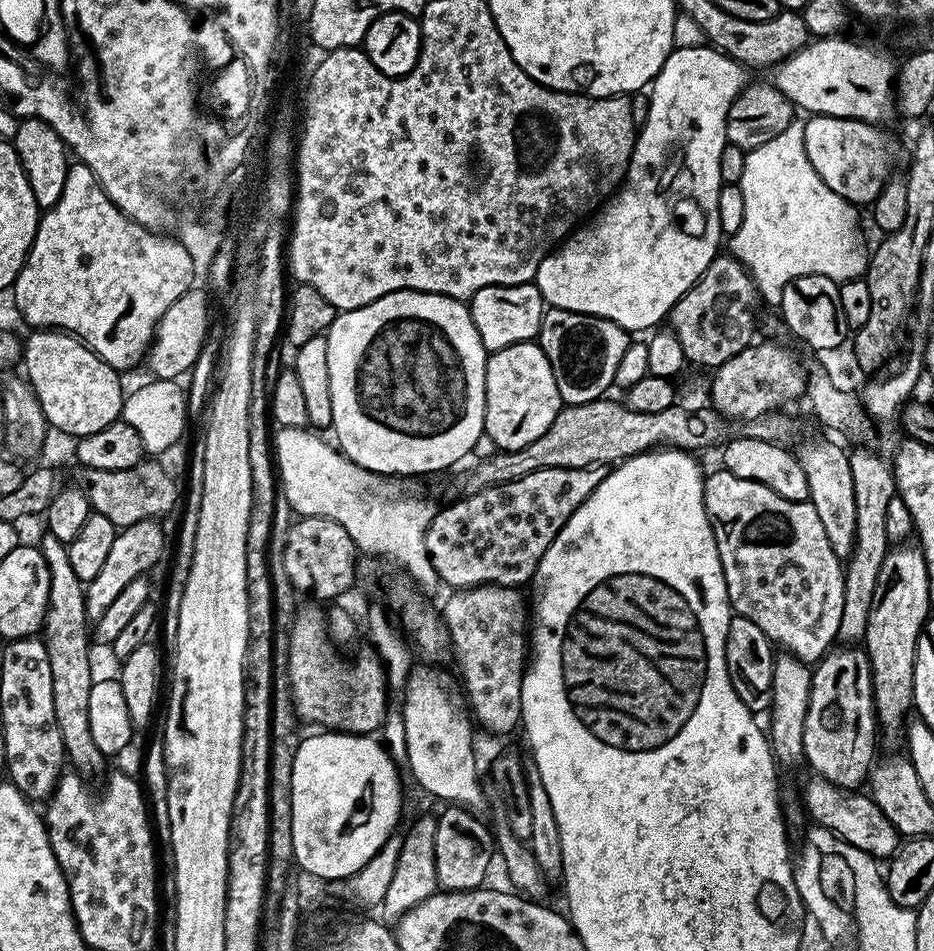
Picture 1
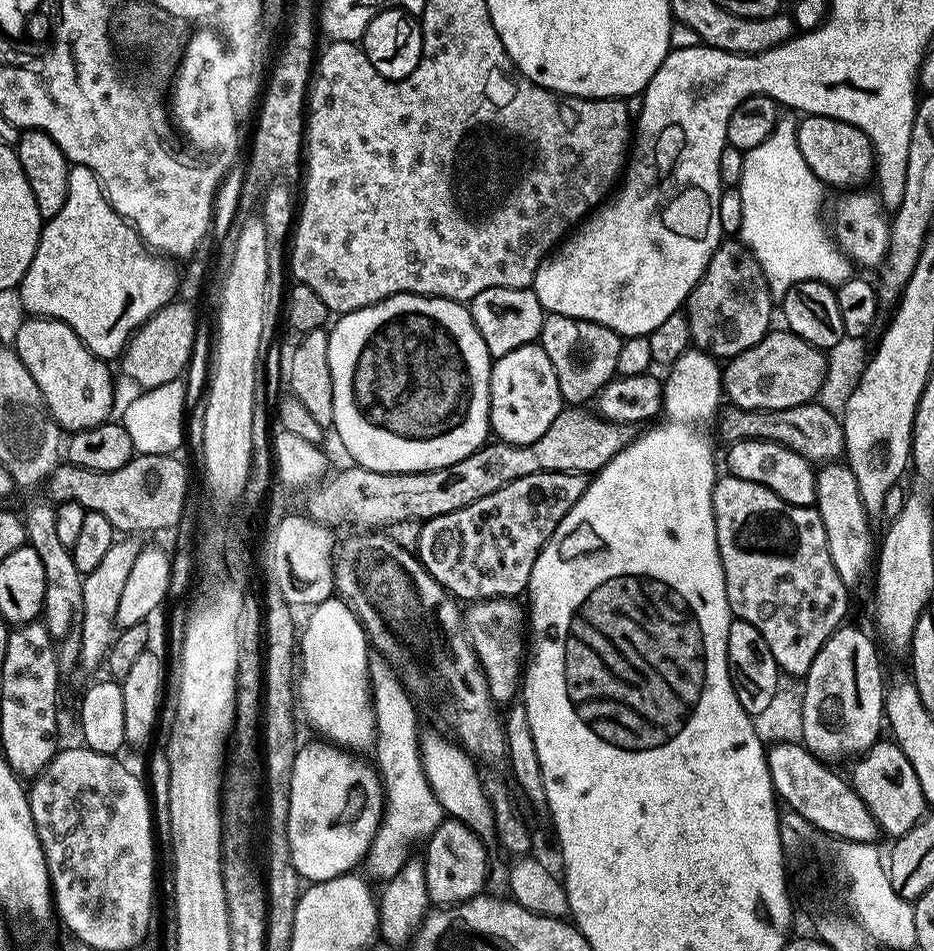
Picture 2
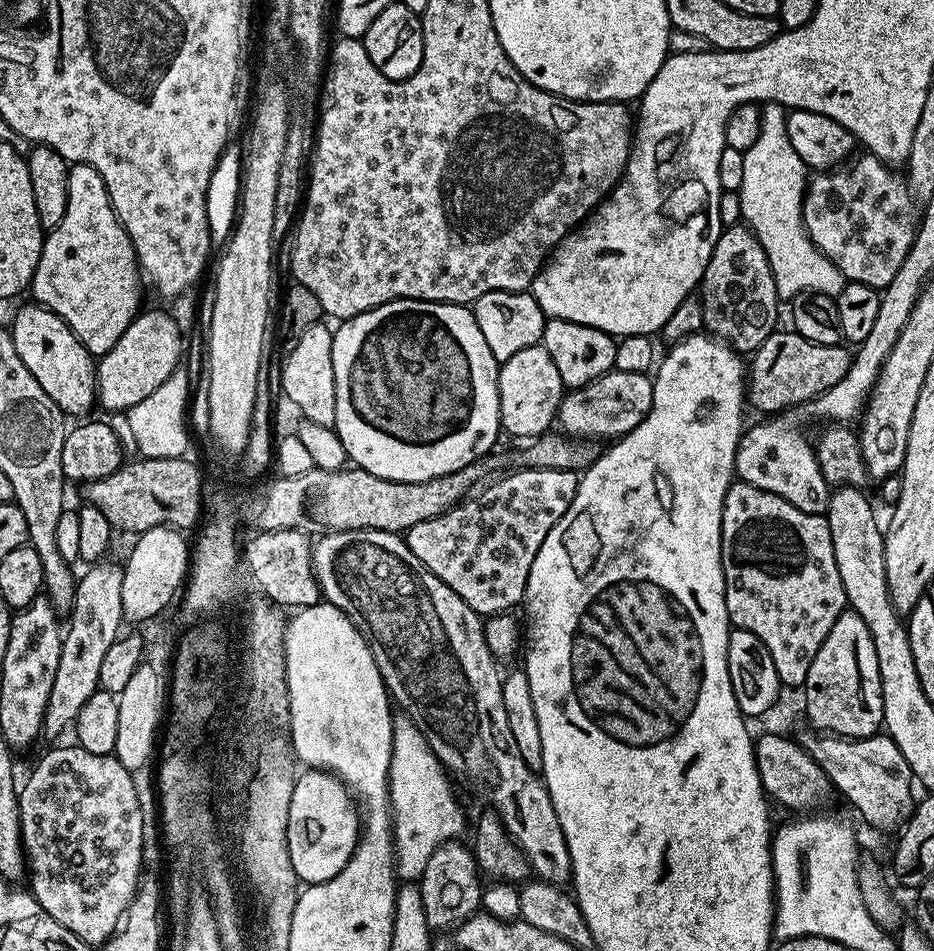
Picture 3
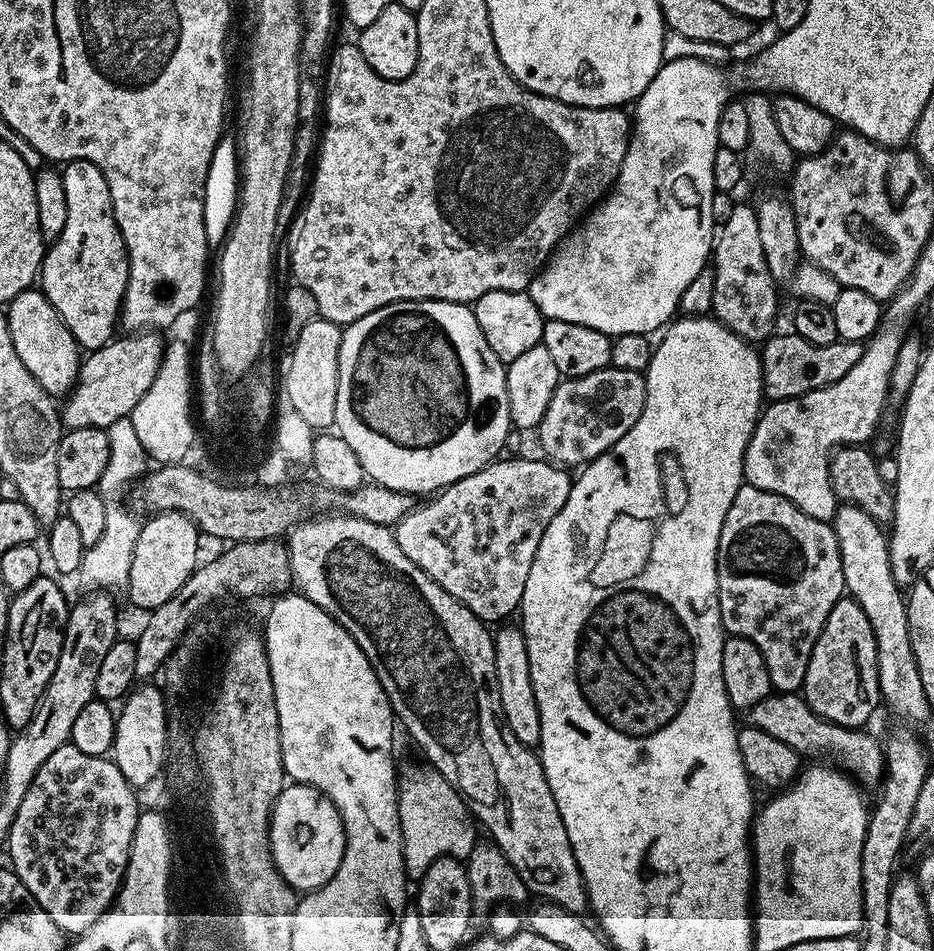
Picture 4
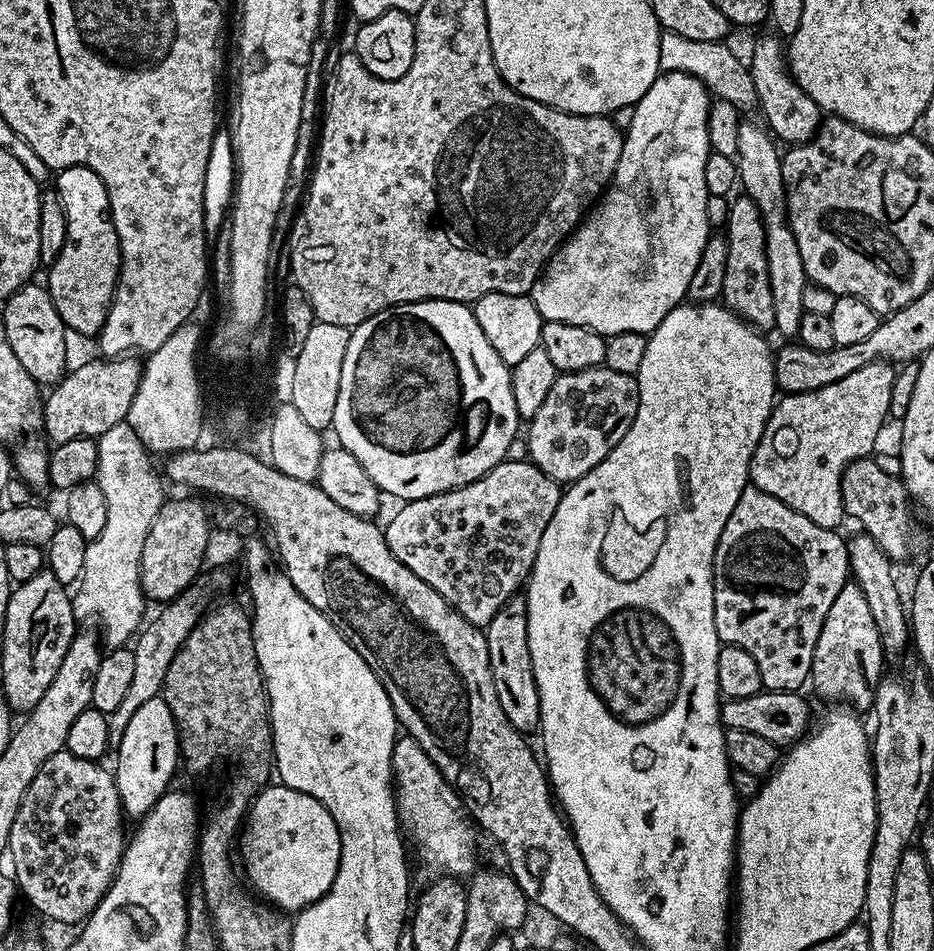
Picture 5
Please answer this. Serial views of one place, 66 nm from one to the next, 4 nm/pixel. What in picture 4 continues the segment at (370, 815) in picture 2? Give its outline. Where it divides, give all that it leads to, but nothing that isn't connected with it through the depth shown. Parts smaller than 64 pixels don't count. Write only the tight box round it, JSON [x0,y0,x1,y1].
[268,783,343,894]

